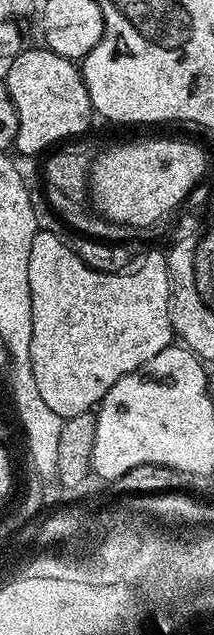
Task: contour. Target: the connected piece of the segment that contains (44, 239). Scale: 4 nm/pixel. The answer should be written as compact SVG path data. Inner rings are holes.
M40 230L32 238L32 250L28 250L28 290L32 298L30 361L36 390L63 421L97 409L120 378L156 358L160 350L171 347L176 336L170 317L170 265L163 253L148 253L146 265L135 272L101 272L89 268L56 233Z

